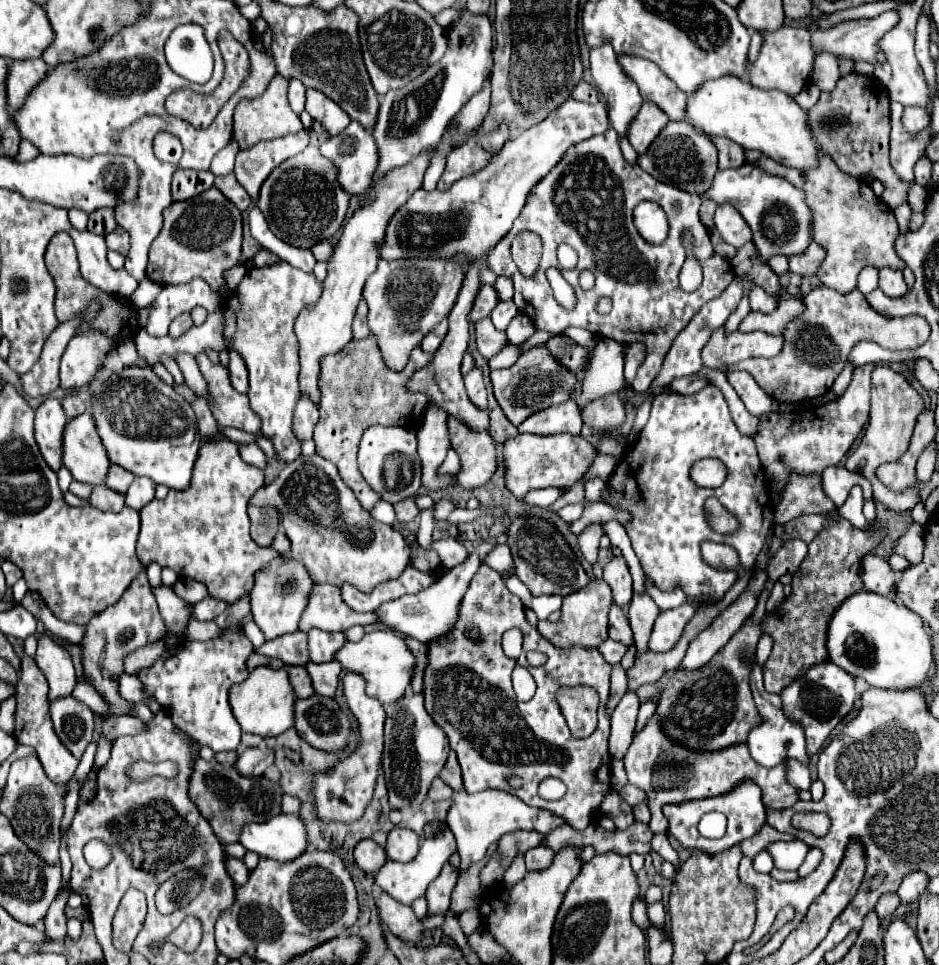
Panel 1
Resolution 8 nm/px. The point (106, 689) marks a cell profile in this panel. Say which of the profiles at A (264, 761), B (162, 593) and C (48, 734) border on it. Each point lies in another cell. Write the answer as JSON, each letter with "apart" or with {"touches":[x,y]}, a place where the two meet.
{"A":"apart","B":{"touches":[159,612]},"C":"apart"}

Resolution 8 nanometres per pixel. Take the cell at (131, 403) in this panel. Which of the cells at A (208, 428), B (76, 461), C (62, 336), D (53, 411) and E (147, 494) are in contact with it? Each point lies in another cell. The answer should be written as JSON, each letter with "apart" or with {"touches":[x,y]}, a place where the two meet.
{"A":{"touches":[196,423]},"B":{"touches":[99,436]},"C":"apart","D":"apart","E":{"touches":[147,477]}}

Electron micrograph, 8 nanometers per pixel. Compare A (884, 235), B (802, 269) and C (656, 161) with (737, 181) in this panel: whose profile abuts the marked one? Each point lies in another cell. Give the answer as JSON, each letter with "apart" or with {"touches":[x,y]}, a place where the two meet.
{"A":{"touches":[798,188]},"B":{"touches":[801,253]},"C":{"touches":[711,182]}}

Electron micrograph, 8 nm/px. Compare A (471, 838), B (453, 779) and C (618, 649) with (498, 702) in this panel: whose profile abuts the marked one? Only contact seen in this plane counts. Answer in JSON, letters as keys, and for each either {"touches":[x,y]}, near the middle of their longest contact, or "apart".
{"A":{"touches":[519,799]},"B":{"touches":[459,767]},"C":{"touches":[603,656]}}

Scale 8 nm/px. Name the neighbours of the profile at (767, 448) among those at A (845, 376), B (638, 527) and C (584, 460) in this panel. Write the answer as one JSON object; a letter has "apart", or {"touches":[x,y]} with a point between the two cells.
{"A":{"touches":[849,382]},"B":{"touches":[758,456]},"C":"apart"}

